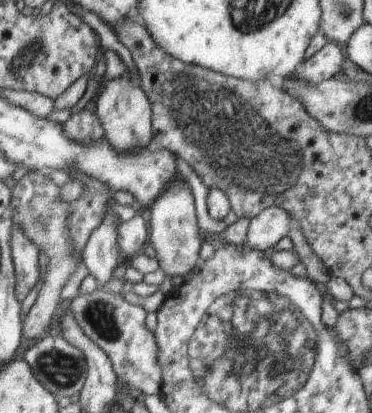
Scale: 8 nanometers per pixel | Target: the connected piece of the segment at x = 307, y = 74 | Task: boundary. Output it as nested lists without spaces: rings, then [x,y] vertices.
[[[327,41],[314,55],[302,61],[300,73],[297,75],[292,73],[288,77],[293,77],[294,80],[310,86],[319,84],[339,73],[344,58],[338,45]]]

